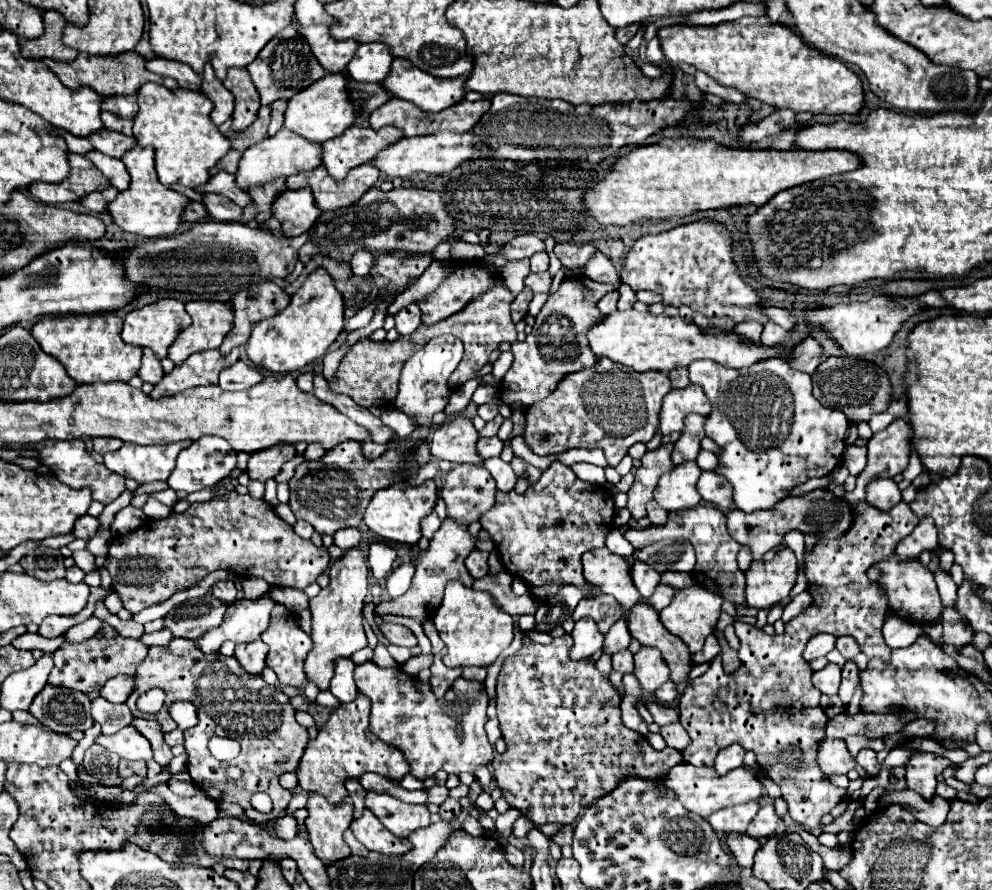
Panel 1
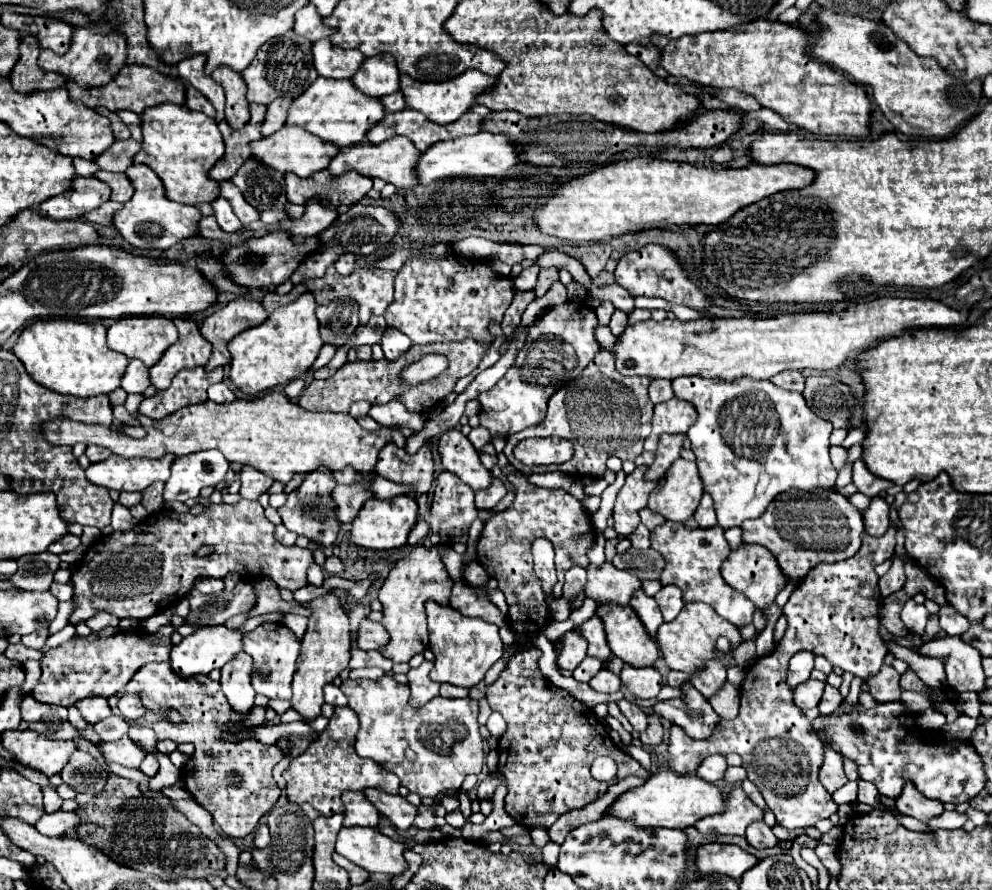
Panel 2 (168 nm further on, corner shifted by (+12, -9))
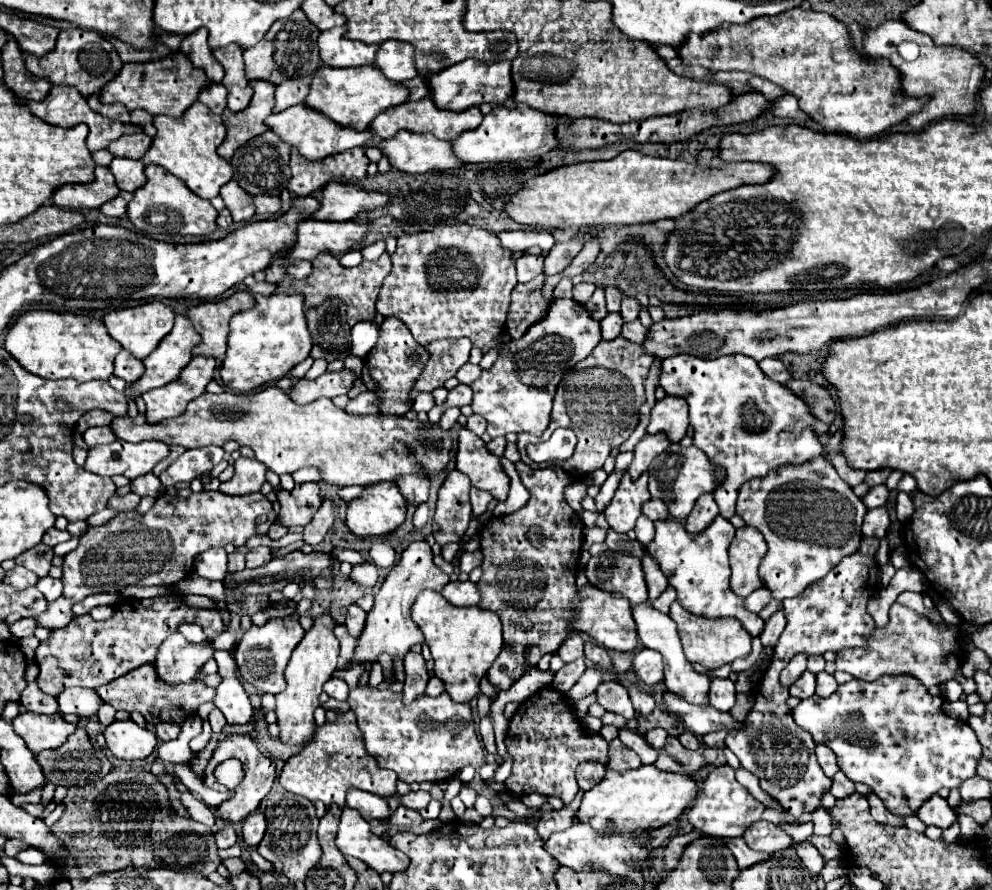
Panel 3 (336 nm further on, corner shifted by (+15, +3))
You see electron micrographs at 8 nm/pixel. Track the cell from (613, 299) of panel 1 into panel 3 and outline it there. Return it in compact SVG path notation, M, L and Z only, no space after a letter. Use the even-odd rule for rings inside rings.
M609 286L609 288L605 288L605 298L607 298L607 312L619 312L623 292L615 286Z

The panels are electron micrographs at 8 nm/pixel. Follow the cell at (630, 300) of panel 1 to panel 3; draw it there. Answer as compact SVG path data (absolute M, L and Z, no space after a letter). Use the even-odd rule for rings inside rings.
M607 314L601 320L601 338L603 340L613 340L621 334L621 326L623 326L623 318L621 314Z

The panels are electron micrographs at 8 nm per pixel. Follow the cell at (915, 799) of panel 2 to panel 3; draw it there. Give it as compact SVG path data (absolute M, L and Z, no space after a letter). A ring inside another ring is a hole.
M939 794L931 796L917 812L917 816L927 824L927 826L937 826L937 828L949 828L951 824L955 824L957 814L955 810L947 804L947 800L943 800Z

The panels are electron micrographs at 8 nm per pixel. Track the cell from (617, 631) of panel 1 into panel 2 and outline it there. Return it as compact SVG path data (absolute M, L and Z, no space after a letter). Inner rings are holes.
M586 656L586 660L580 662L580 666L572 672L572 676L578 682L590 682L602 668L604 668L604 660L592 660L590 656Z

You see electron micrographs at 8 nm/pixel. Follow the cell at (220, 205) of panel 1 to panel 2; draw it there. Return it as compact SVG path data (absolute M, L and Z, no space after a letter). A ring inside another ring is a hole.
M216 198L210 206L212 206L212 210L214 210L214 218L216 218L218 226L220 226L224 232L232 234L232 232L238 232L238 230L242 228L242 222L236 218L236 214L232 212L232 206L230 206L224 198Z

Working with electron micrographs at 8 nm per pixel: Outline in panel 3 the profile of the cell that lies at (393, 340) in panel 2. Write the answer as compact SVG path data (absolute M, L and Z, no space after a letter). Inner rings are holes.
M385 318L379 330L379 340L375 348L367 354L367 368L371 380L377 384L377 396L381 400L379 414L391 414L391 416L405 416L413 400L409 400L409 392L413 390L413 384L417 382L417 376L421 376L425 364L429 360L429 352L425 352L425 346L417 344L413 336L409 336L409 328L401 324L397 318Z

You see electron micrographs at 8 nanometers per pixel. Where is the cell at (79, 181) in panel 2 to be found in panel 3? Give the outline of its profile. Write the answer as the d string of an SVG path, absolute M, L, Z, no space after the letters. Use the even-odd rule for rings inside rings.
M97 166L95 180L89 184L65 184L53 194L53 202L67 210L97 210L119 194L115 178L109 168Z

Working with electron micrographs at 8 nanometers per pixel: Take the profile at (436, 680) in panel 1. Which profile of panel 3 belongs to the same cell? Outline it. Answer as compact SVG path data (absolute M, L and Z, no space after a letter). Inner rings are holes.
M409 652L405 656L405 688L403 688L403 702L411 704L417 696L423 694L427 686L429 674L425 668L425 658L421 654Z

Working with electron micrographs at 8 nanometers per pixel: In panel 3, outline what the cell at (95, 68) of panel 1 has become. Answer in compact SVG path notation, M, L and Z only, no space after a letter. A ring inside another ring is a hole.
M183 52L171 54L157 62L145 62L145 64L125 64L121 72L103 88L101 102L113 104L121 102L127 106L127 110L143 108L151 114L167 114L167 116L183 116L183 112L197 102L197 96L201 88L207 88L209 80L201 68L193 68L193 62Z

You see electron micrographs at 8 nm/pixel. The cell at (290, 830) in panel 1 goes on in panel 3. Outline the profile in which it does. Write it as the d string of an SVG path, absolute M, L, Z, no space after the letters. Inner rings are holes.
M253 812L253 814L249 814L249 816L243 820L243 828L241 828L241 838L243 838L243 842L245 842L249 848L255 848L255 846L261 842L263 834L265 834L265 826L267 826L267 822L265 822L265 814L263 814L263 812Z

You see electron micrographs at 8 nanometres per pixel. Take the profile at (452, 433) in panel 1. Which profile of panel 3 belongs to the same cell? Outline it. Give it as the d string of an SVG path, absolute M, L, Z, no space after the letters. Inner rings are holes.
M467 428L457 430L457 434L459 434L457 470L469 476L471 486L491 492L491 496L497 502L505 502L511 480L501 466L501 458L491 454L485 442Z

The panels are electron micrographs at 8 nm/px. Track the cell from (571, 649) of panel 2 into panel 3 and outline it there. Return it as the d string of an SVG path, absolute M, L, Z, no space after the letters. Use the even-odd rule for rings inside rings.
M569 632L567 640L561 644L557 654L563 658L563 662L573 662L577 658L585 658L583 654L583 638L579 632Z

